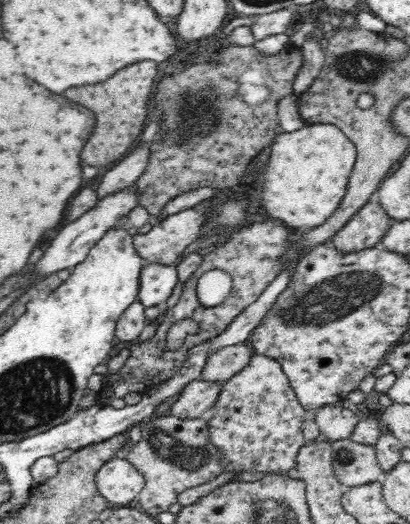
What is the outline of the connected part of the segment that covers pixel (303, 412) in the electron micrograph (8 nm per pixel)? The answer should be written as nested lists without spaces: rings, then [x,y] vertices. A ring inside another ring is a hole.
[[[255,353],[237,375],[222,382],[214,405],[205,414],[206,439],[222,454],[224,472],[290,476],[298,452],[308,443],[303,427],[310,414],[298,401],[281,365]]]

